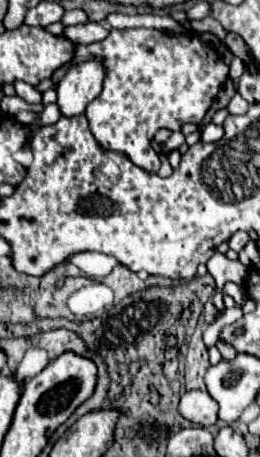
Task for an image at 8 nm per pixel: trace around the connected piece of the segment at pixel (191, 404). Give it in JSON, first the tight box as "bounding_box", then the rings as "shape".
{"bounding_box":[178,389,218,427],"shape":[[[198,389],[186,391],[180,397],[178,411],[184,419],[198,423],[202,427],[210,427],[218,421],[218,405],[208,391],[198,391]]]}

